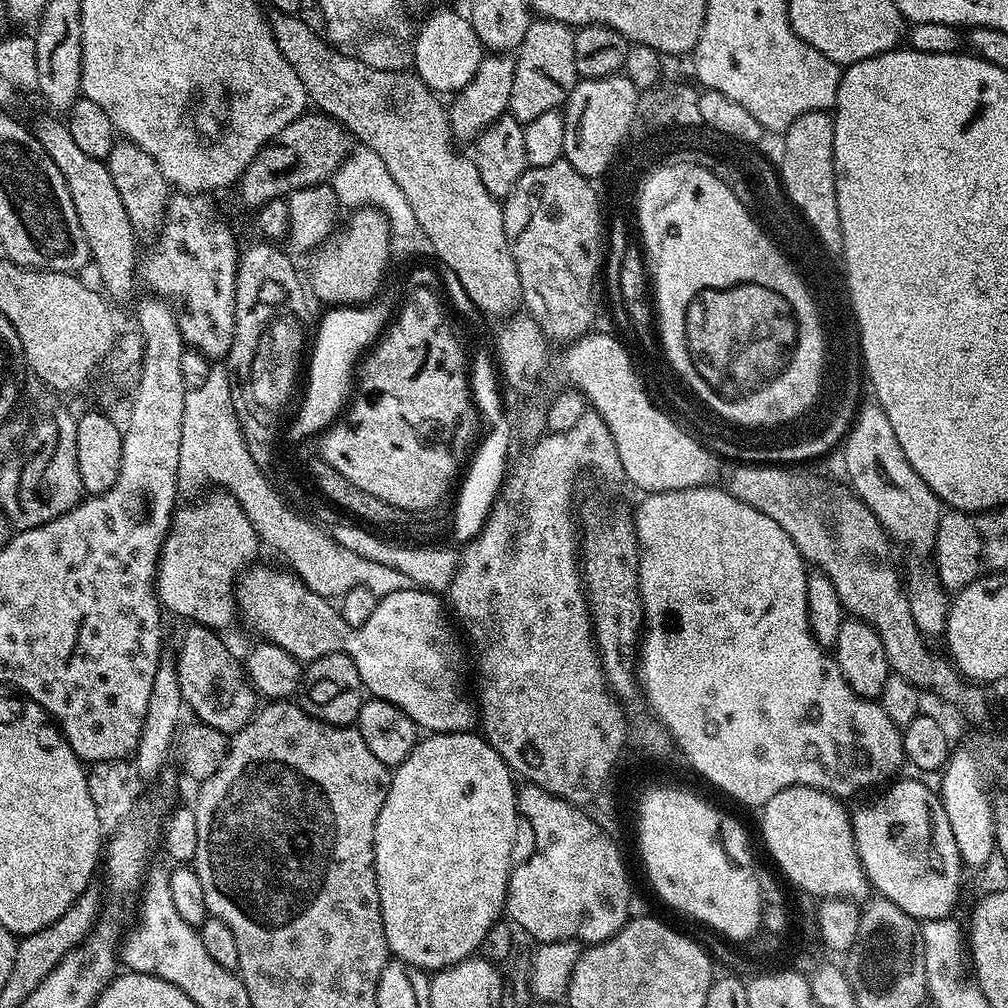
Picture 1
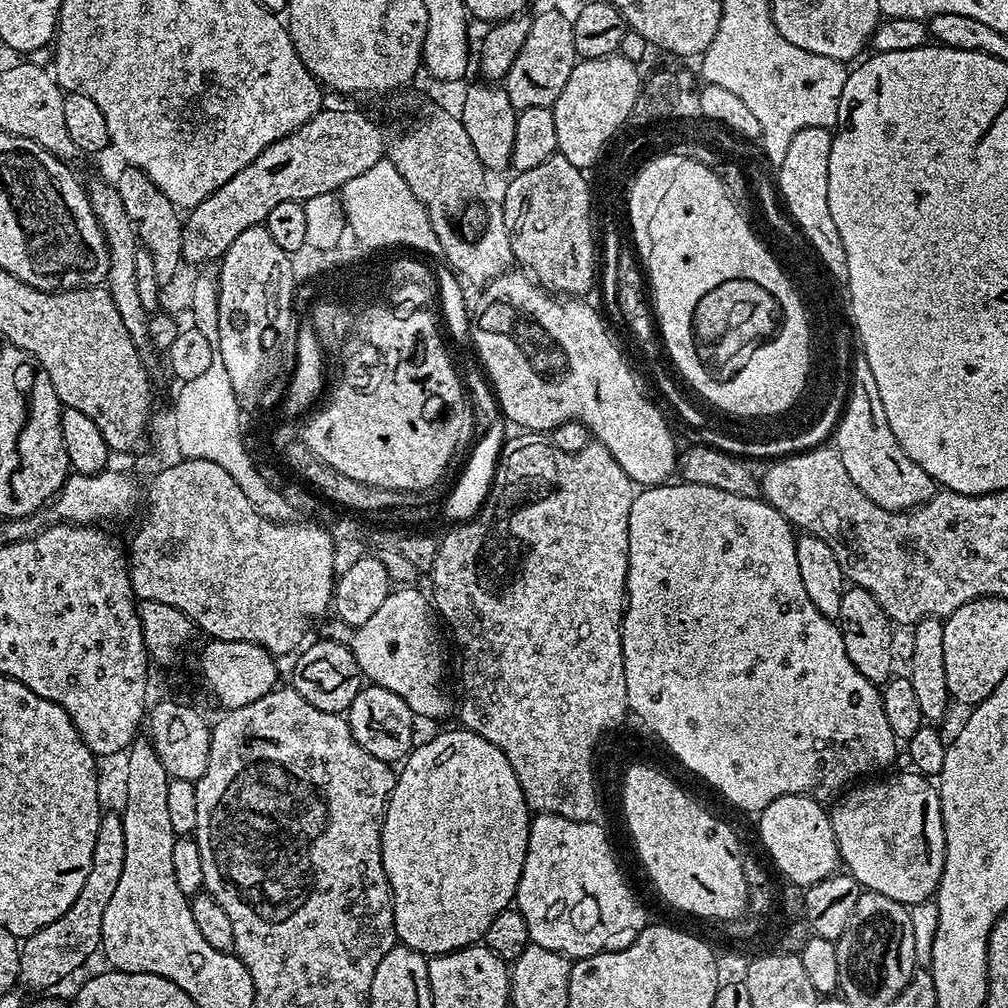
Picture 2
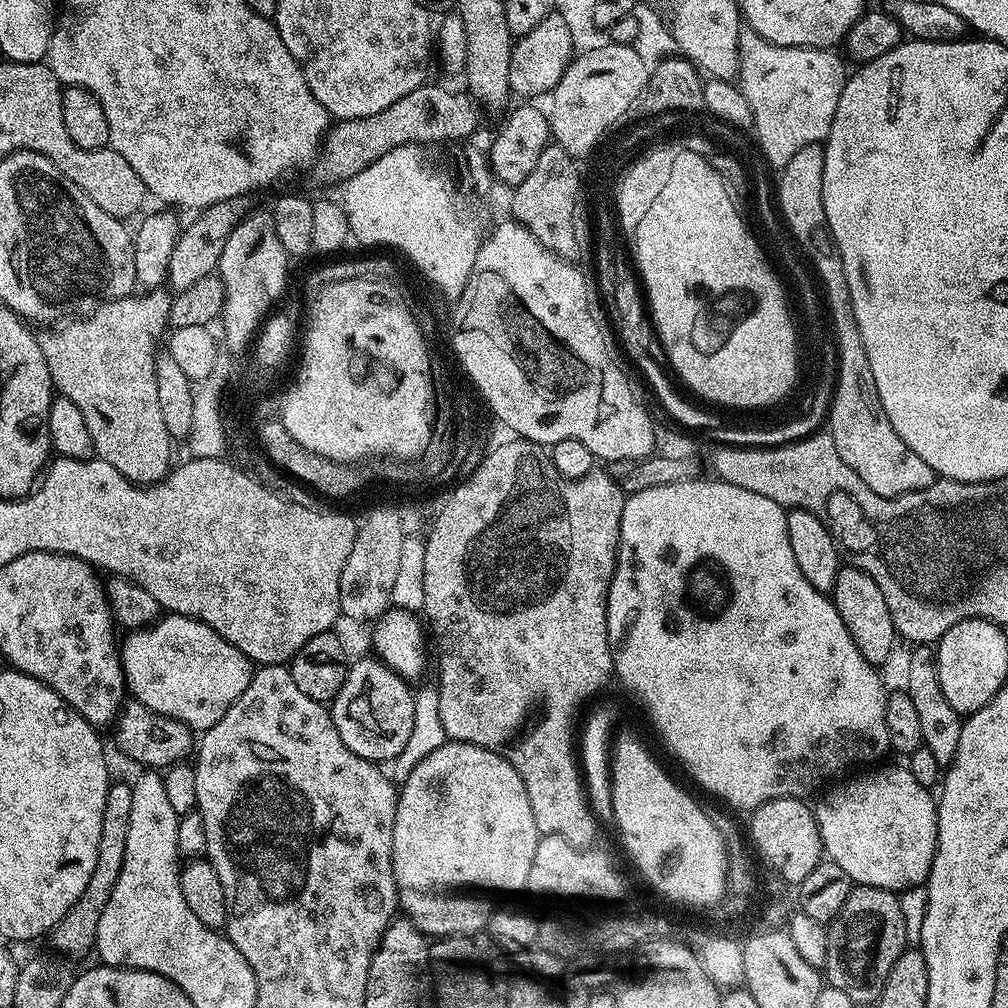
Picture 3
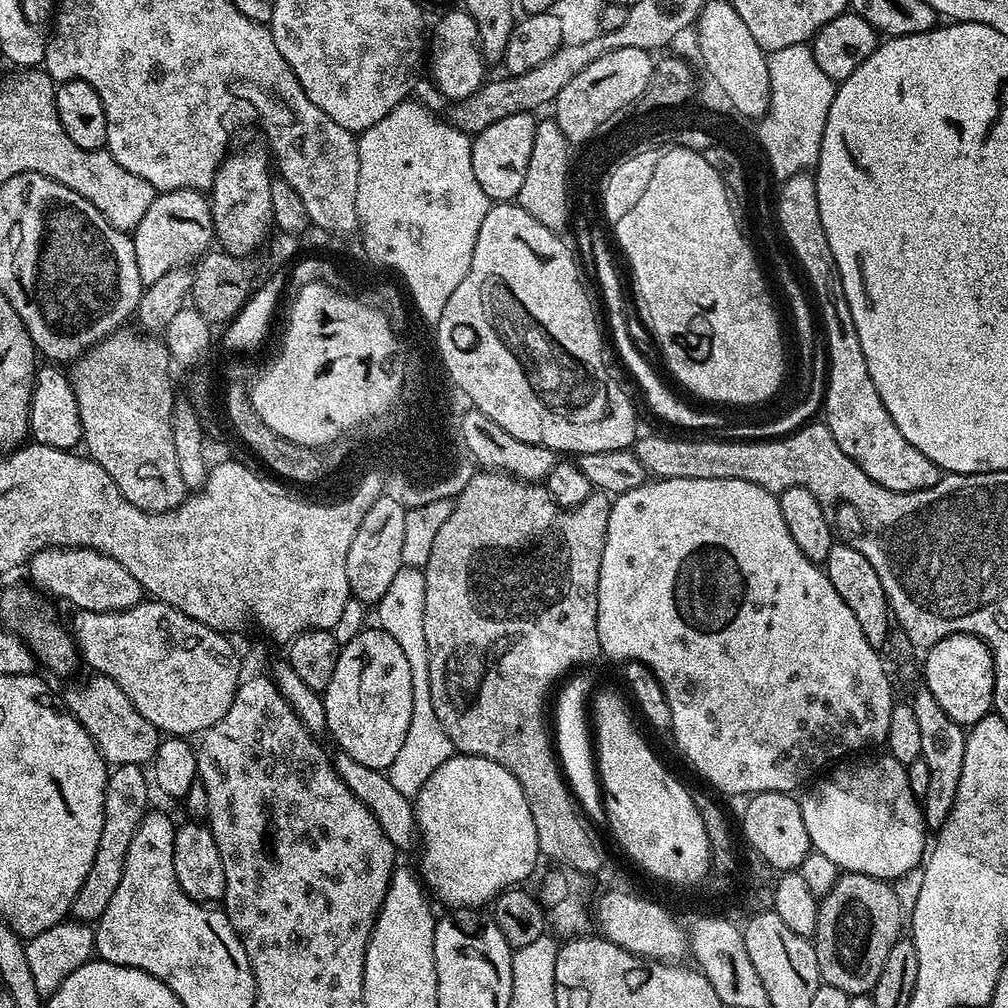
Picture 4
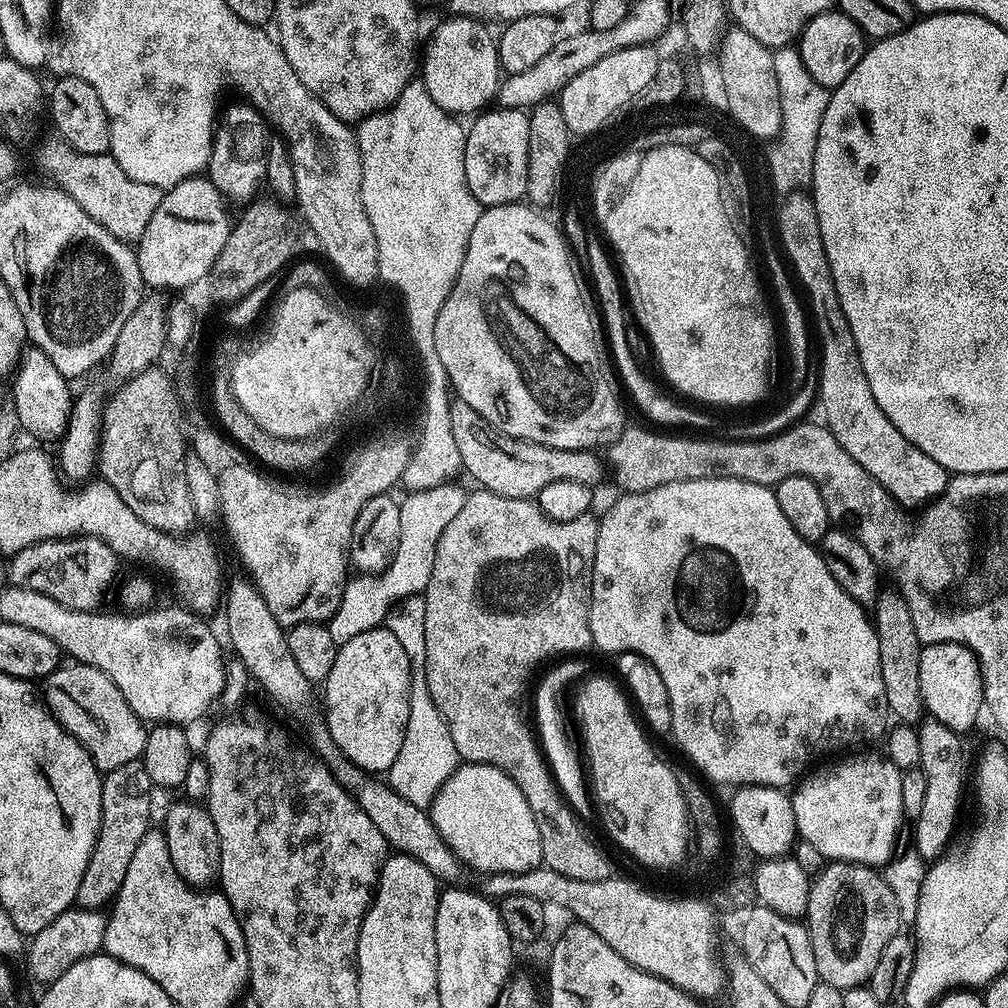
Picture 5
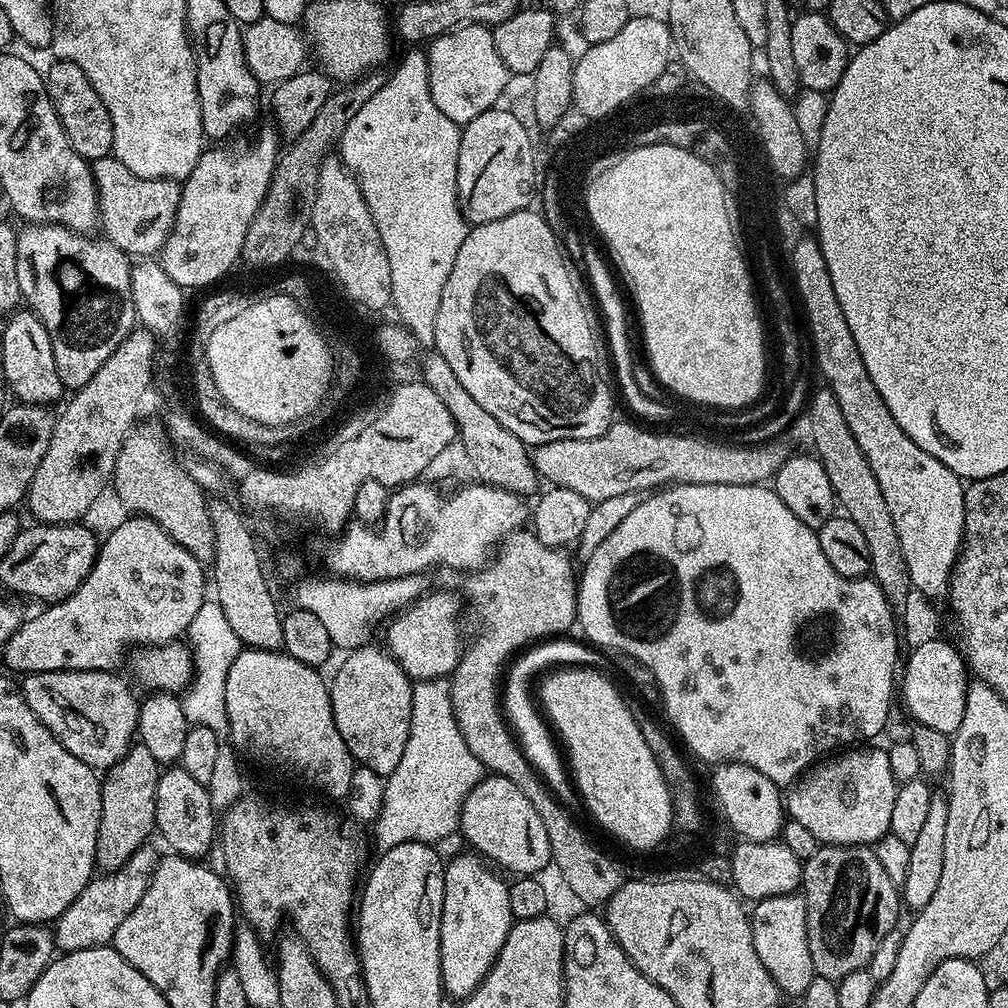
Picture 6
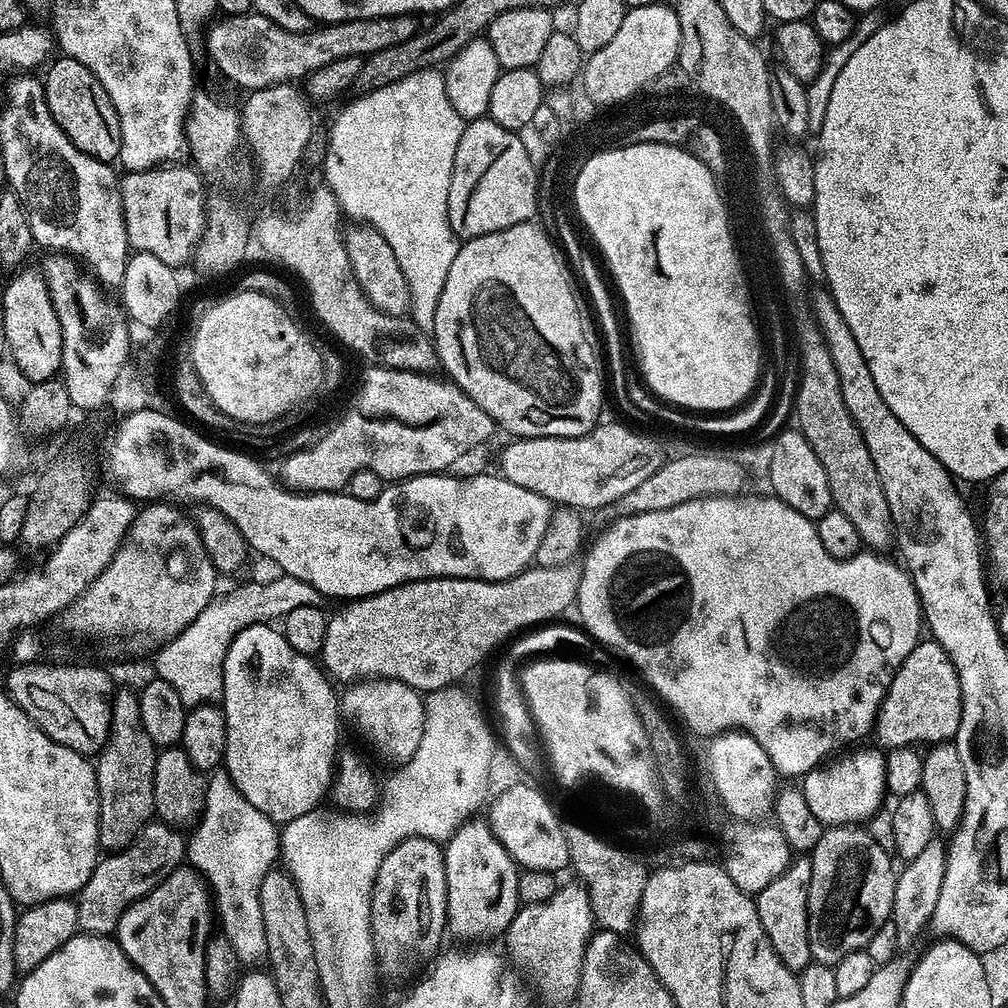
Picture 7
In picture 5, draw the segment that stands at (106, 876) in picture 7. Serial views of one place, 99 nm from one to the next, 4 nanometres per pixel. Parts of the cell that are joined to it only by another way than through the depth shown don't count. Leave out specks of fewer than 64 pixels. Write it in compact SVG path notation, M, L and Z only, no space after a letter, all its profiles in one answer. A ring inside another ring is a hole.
M73 906L66 909L50 926L38 930L26 944L26 955L28 954L28 968L36 980L41 980L41 985L47 986L53 980L58 979L74 962L78 962L87 956L97 955L104 947L104 935L108 917L103 911L95 908L82 908Z

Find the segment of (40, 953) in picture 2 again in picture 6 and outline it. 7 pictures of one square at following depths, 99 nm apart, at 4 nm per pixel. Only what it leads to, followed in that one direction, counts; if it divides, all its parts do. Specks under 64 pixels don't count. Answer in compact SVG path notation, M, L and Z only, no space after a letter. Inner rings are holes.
M136 742L114 767L103 773L100 785L102 814L96 839L96 868L101 873L118 870L138 849L149 843L148 835L153 835L156 826L156 791L161 771L161 765L157 764L154 757L150 755L150 750L146 750L144 744Z

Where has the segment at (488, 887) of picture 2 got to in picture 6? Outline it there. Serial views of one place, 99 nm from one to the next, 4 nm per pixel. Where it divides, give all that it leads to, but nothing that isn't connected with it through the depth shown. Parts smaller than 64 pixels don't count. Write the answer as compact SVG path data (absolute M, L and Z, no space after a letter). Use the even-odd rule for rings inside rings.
M485 775L474 790L470 790L460 811L459 831L464 832L473 844L469 845L479 855L492 862L497 860L502 867L516 872L514 874L538 873L552 858L550 838L546 838L546 826L542 818L538 818L538 810L534 810L530 798L504 776Z

